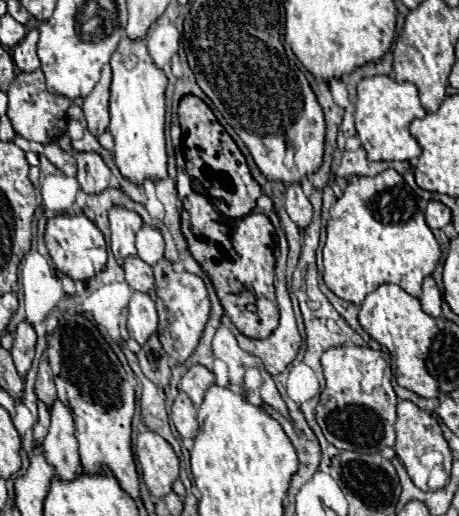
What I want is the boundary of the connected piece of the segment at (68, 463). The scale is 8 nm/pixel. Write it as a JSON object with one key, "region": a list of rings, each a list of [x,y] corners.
{"region":[[[56,401],[50,409],[52,425],[44,439],[44,457],[54,467],[54,477],[64,477],[64,481],[72,481],[76,473],[82,469],[78,459],[78,443],[74,437],[74,421],[68,409]]]}

